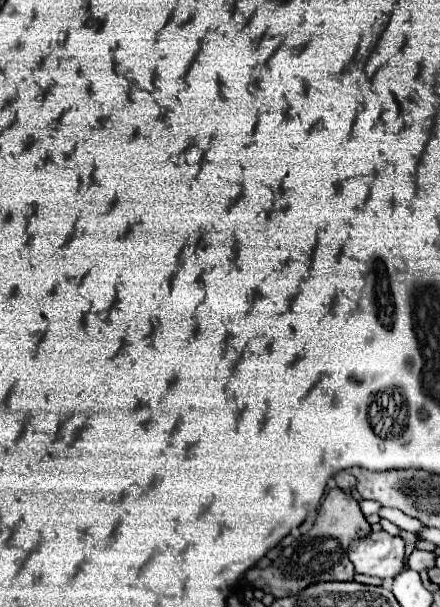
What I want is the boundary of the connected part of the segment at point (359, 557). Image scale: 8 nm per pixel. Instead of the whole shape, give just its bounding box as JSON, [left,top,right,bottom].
[347,530,405,584]

